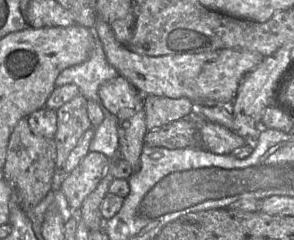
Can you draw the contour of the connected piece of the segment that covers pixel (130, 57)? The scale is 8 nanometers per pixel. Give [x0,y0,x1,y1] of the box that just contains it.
[93,18,264,105]

